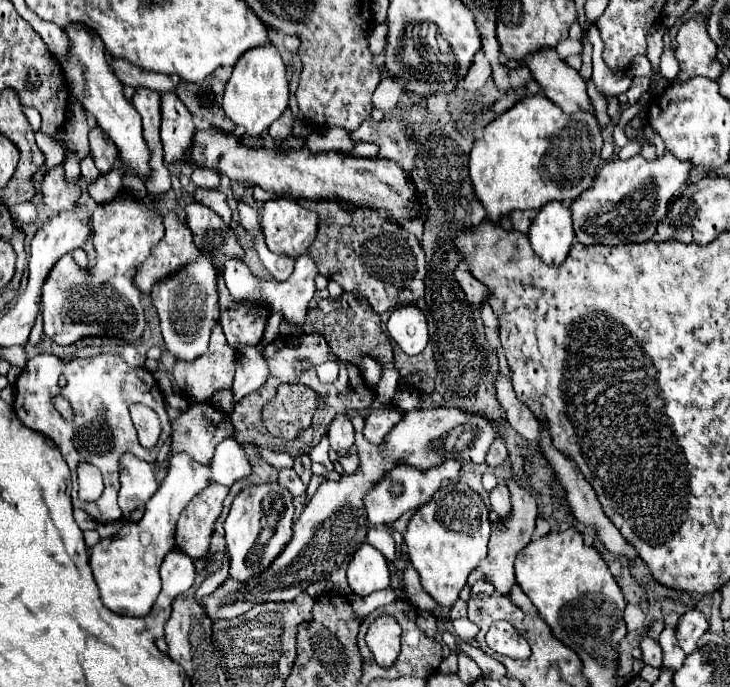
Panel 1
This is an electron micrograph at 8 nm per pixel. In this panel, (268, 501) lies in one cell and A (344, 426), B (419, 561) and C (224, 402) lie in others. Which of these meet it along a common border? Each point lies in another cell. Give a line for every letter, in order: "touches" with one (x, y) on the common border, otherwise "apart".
A: apart
B: apart
C: apart

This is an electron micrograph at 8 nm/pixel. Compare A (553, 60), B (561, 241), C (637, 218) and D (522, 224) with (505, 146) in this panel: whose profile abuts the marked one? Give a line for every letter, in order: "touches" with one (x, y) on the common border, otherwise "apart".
A: touches (565, 112)
B: touches (553, 201)
C: touches (589, 186)
D: touches (522, 209)

